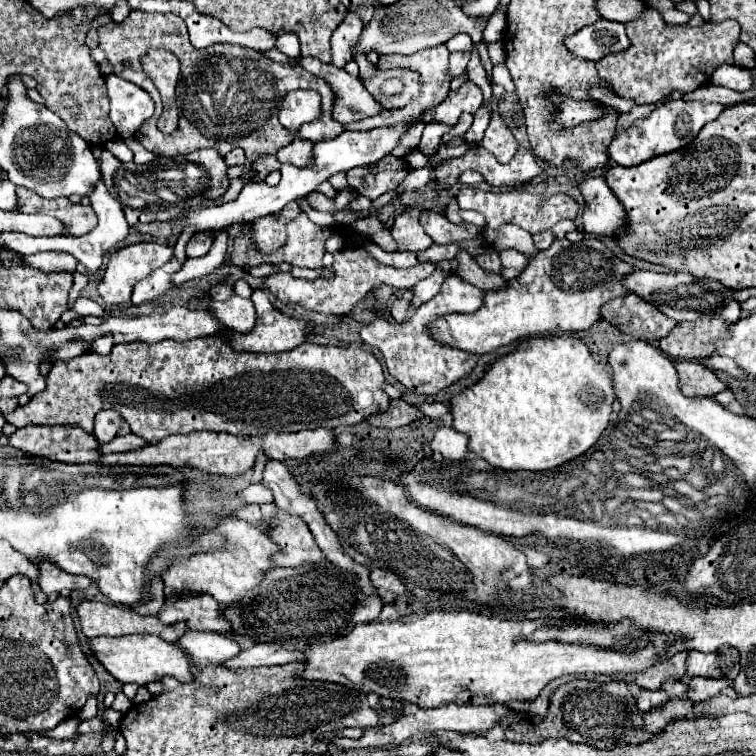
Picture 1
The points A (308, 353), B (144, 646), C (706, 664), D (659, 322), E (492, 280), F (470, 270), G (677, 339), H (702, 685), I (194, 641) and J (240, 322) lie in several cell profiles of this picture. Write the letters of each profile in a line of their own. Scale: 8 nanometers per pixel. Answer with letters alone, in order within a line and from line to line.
A
B
C
D
E F
G
H
I
J

